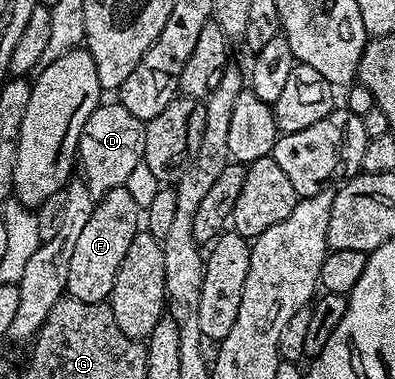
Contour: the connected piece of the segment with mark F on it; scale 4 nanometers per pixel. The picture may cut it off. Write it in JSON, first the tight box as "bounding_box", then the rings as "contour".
{"bounding_box":[66,185,142,303],"contour":[[[119,185],[106,191],[103,197],[93,204],[90,219],[82,230],[74,255],[70,258],[70,271],[66,274],[66,293],[82,303],[107,302],[112,295],[114,279],[118,279],[118,267],[130,248],[130,239],[142,225],[142,205],[136,202],[131,188]]]}

